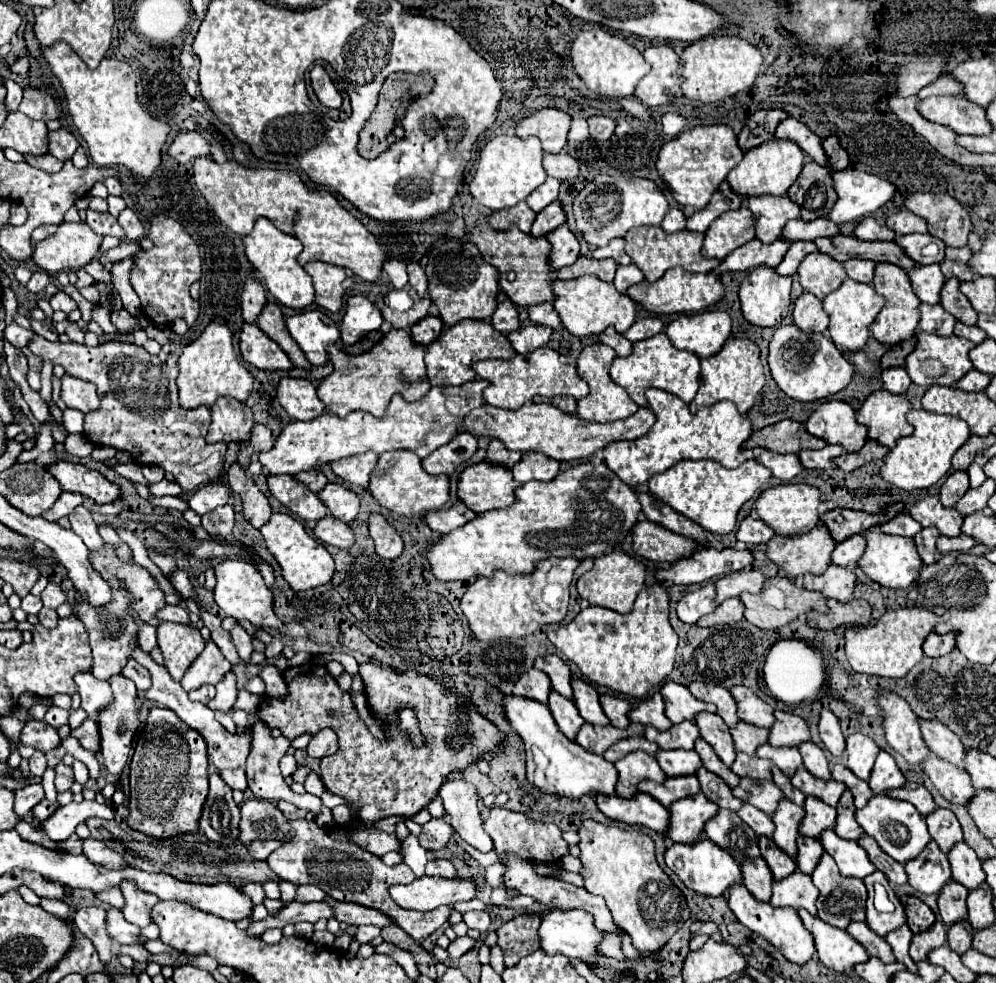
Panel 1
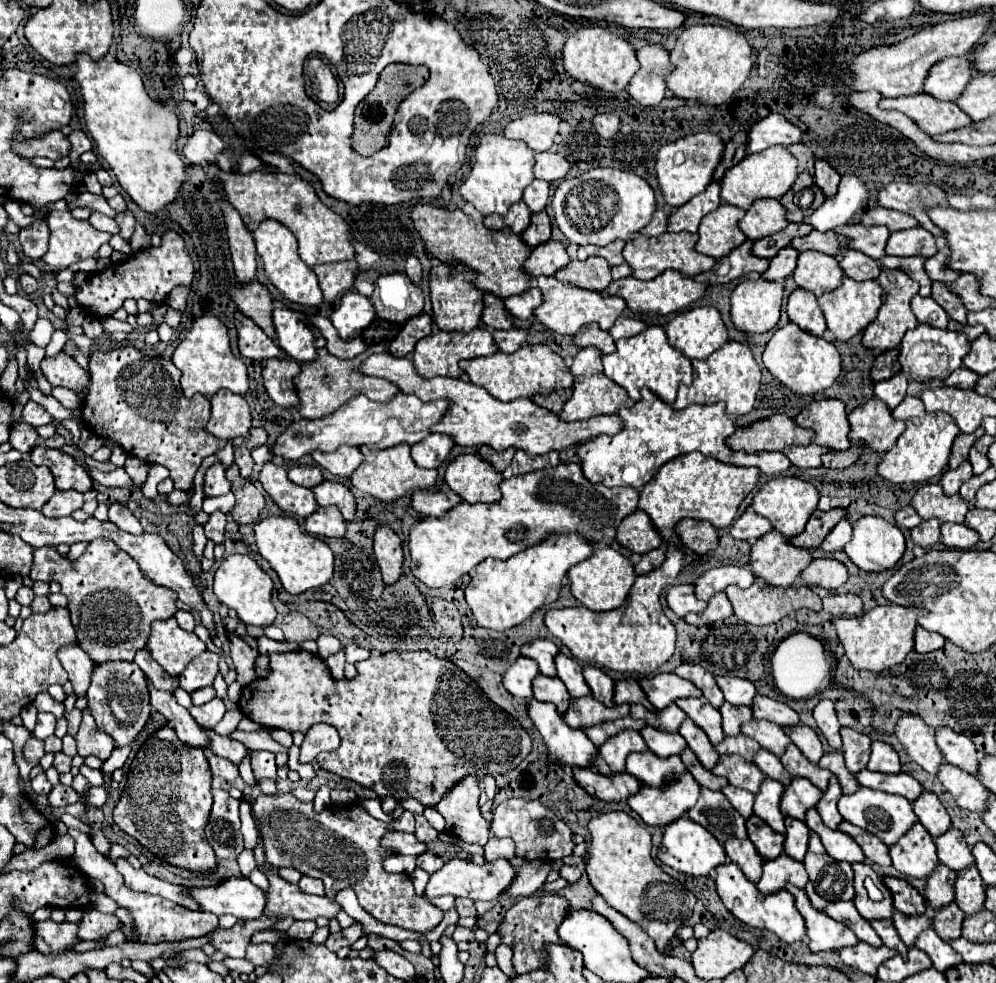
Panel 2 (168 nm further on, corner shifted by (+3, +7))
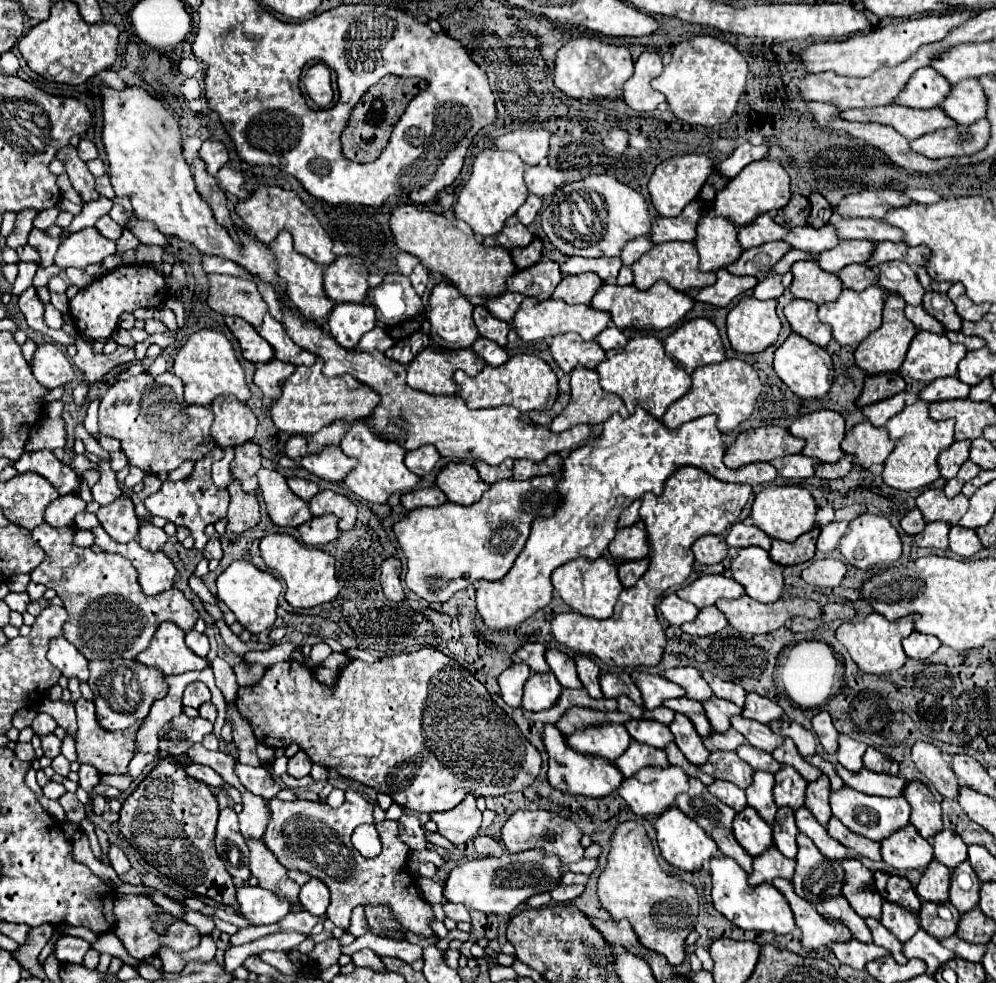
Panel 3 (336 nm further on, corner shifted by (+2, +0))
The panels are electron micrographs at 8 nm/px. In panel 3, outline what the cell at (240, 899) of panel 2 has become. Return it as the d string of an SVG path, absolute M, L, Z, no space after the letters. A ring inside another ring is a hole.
M241 885L237 889L237 901L241 905L239 913L253 925L277 923L291 911L291 903L287 897L251 885Z

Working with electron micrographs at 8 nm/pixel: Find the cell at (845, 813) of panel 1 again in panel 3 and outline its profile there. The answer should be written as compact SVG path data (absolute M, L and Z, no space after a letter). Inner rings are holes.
M821 775L817 781L807 783L807 791L805 791L805 807L815 815L815 819L827 827L827 821L831 819L831 809L829 809L829 779L825 775Z

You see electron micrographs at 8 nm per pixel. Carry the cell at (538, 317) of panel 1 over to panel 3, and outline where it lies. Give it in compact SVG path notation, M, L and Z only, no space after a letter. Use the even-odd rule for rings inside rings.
M505 291L501 297L481 297L483 299L483 305L489 309L489 313L501 321L507 321L511 323L513 321L513 315L517 313L521 301L525 299L523 295L519 293L509 293Z

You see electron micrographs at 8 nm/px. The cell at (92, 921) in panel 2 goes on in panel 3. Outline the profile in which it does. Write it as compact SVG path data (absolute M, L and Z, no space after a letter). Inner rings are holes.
M65 935L65 937L59 937L59 941L55 943L53 955L55 955L55 959L57 959L59 963L81 963L81 961L83 961L83 955L85 955L85 951L87 951L89 947L91 947L91 945L85 943L83 939Z

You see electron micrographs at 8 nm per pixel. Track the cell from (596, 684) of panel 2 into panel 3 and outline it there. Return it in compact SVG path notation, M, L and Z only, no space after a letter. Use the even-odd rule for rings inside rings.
M577 655L575 665L577 665L577 675L579 675L579 681L583 683L583 687L591 693L593 699L599 699L603 695L601 687L599 687L599 667L585 655Z

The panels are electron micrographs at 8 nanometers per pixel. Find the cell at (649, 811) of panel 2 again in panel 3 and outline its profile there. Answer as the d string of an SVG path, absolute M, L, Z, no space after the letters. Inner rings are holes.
M669 765L669 769L641 769L637 777L623 781L619 795L639 817L653 817L673 805L675 795L689 789L689 777Z

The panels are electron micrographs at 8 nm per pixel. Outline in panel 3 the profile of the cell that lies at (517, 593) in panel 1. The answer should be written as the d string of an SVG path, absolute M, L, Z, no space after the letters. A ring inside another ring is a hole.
M641 407L627 419L613 413L605 421L599 437L593 441L589 439L585 445L571 451L571 455L563 461L561 481L557 483L561 505L553 517L539 517L533 521L531 535L511 571L499 581L479 581L477 607L485 625L491 629L515 627L549 605L553 597L551 573L559 565L565 565L577 557L601 557L615 537L617 521L623 509L645 493L661 495L667 477L675 469L691 465L707 471L715 479L747 485L769 483L777 477L771 463L751 463L739 469L727 469L721 461L723 451L725 447L713 415L699 417L683 423L675 431L669 431L659 419L651 417Z

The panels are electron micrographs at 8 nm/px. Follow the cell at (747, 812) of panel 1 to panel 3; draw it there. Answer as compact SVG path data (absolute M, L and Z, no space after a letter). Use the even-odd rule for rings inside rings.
M713 781L713 785L709 785L707 789L709 789L711 795L715 795L719 801L723 801L725 805L729 805L737 813L747 807L745 791L739 789L737 785L733 785L733 783L729 783L729 781Z

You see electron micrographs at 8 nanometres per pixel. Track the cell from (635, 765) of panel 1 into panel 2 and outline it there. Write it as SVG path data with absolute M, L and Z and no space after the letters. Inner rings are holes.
M626 730L620 732L618 736L612 738L612 742L606 742L604 746L598 748L598 758L596 758L596 768L604 776L612 774L622 774L626 770L626 758L632 752L644 752L648 750L644 738L640 738L638 732Z

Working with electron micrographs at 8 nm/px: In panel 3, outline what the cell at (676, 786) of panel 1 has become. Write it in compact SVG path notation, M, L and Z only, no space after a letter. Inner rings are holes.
M631 741L629 749L617 757L615 767L625 775L631 777L635 775L639 769L649 767L649 765L657 765L657 767L667 767L669 761L665 757L663 749L653 749L649 745L641 745L639 741Z

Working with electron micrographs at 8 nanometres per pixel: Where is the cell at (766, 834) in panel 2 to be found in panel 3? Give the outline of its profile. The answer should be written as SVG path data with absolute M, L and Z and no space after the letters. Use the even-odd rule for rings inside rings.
M745 807L741 813L737 813L737 817L733 819L733 833L751 857L757 857L765 849L773 847L771 827L753 807Z

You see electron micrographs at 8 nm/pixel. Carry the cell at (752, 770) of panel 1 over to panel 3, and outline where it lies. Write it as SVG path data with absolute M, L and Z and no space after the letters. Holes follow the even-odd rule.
M731 727L731 729L727 729L725 733L715 733L715 731L713 731L709 737L703 739L703 743L705 743L705 747L707 747L709 751L713 751L713 749L735 751L739 745L745 745L747 741L745 741L745 737L743 737L739 731L735 731L735 729Z

